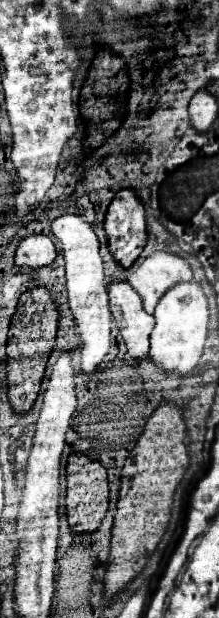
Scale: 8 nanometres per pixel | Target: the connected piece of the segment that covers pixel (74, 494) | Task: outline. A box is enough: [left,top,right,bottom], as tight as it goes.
[65,453,109,533]

